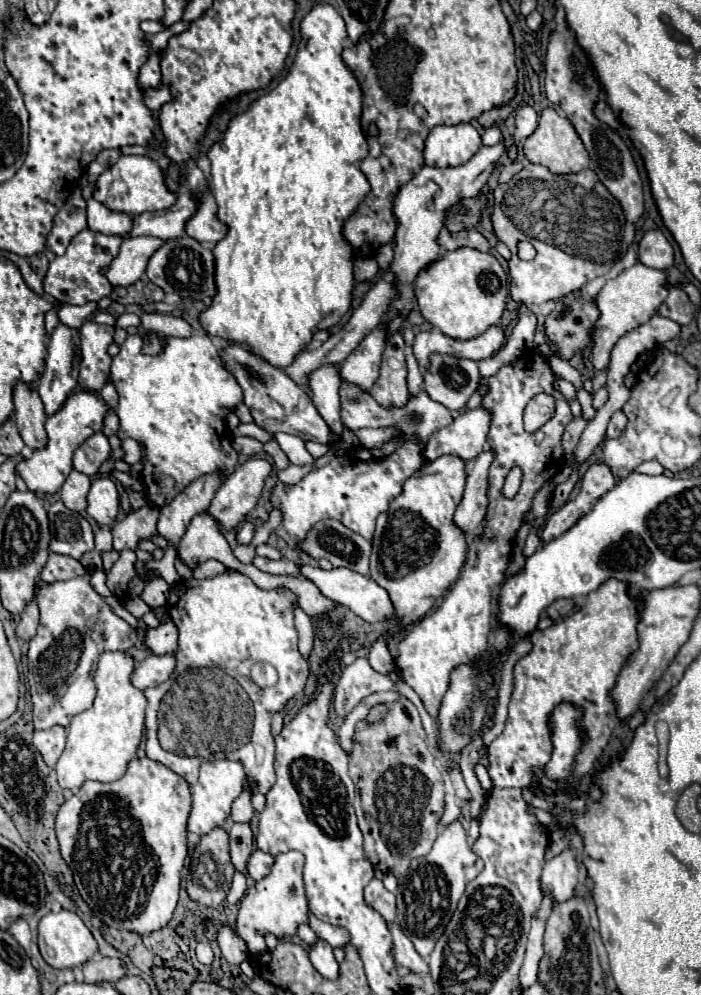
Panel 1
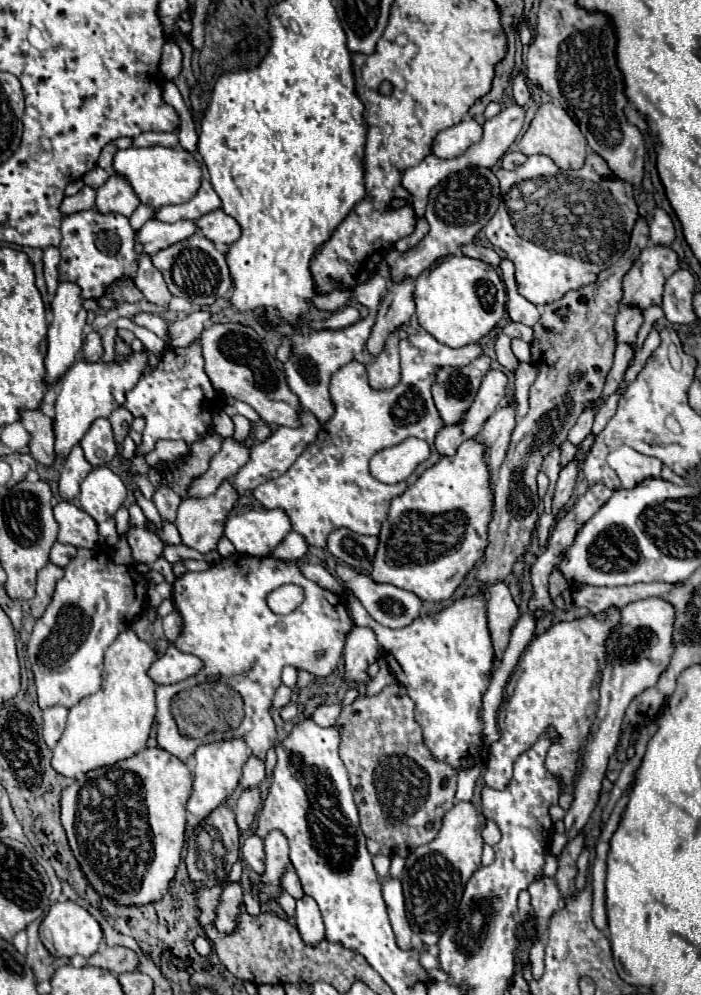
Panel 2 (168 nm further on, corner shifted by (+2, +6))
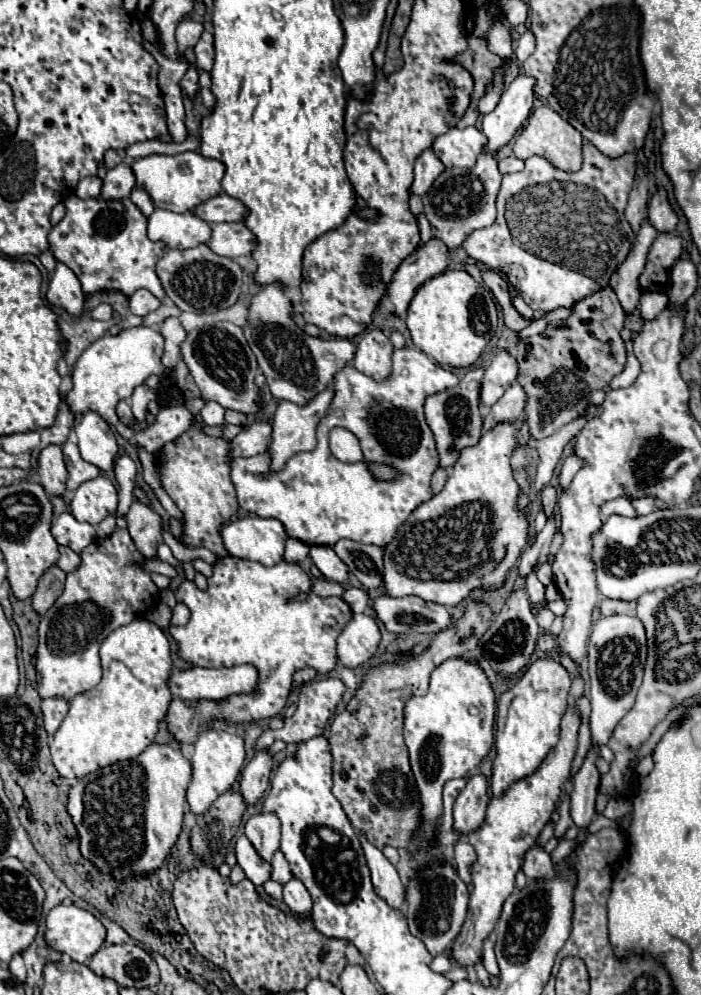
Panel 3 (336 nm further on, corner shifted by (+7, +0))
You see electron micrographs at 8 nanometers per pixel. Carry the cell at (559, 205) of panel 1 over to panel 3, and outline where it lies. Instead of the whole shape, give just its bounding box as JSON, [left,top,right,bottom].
[461,142,635,312]

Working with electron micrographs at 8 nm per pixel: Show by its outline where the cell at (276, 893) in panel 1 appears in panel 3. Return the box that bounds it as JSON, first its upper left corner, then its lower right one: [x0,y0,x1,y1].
[245,812,281,862]

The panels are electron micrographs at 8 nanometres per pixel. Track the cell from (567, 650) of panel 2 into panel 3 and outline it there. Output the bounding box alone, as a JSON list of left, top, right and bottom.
[491,658,571,796]

